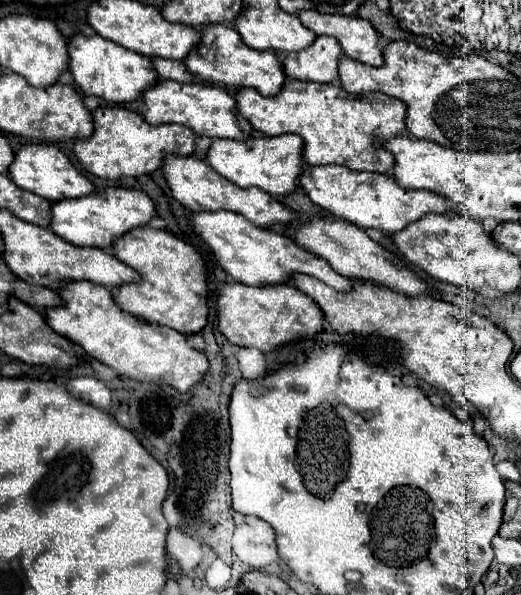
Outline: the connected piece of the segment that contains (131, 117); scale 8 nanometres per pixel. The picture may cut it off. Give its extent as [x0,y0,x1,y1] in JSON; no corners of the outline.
[74,106,196,180]

